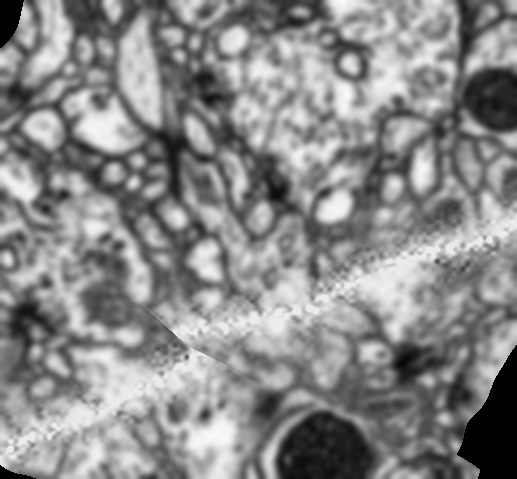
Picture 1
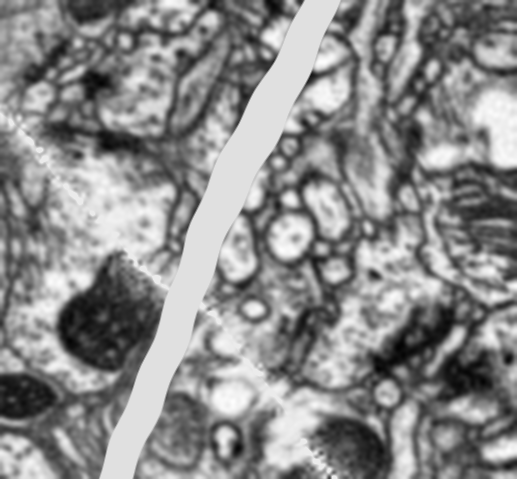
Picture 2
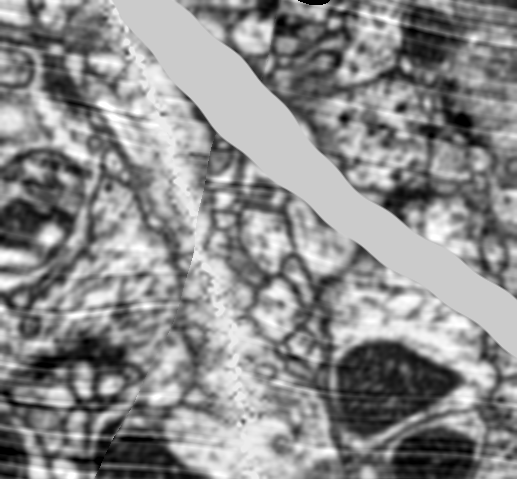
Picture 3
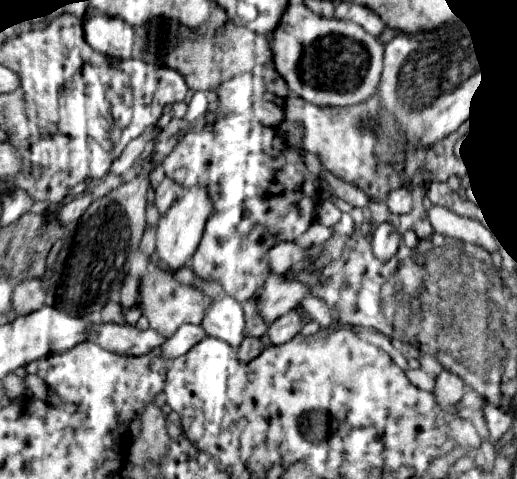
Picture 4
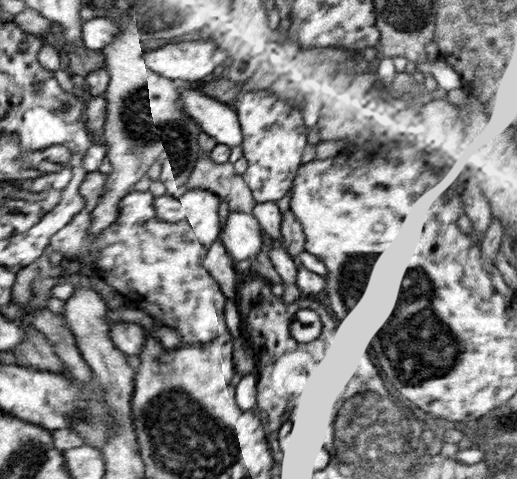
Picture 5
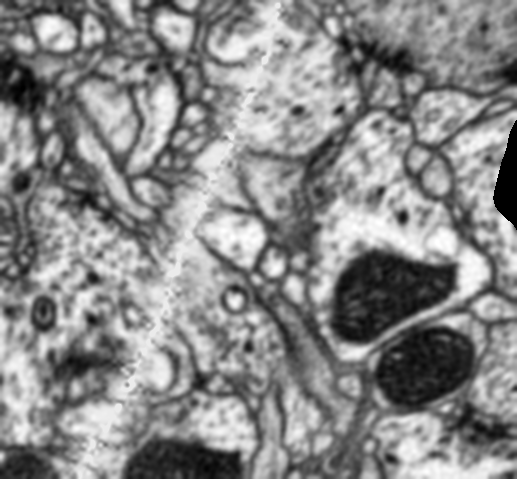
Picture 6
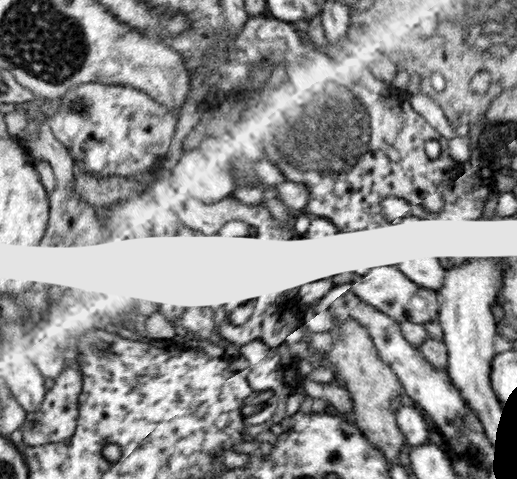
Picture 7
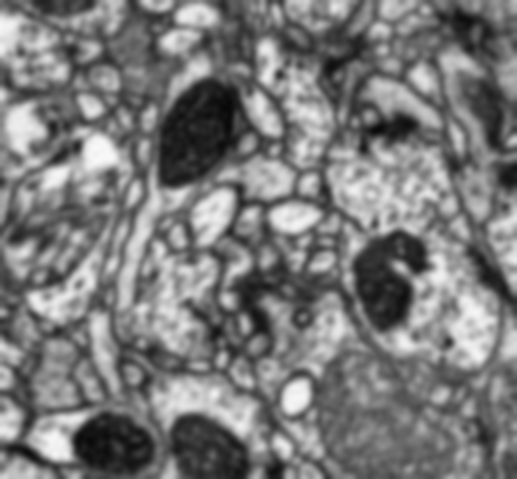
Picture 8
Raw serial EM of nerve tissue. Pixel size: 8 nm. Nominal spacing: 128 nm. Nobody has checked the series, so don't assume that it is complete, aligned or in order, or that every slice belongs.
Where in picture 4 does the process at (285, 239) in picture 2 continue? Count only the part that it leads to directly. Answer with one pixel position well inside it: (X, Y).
(223, 318)

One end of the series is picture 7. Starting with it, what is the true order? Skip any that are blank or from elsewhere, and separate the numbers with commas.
7, 1, 6, 3, 2, 5, 8, 4

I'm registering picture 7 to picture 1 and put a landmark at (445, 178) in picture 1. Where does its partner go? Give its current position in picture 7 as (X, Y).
(9, 388)

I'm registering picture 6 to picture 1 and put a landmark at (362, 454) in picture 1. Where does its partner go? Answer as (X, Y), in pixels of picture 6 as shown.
(400, 398)

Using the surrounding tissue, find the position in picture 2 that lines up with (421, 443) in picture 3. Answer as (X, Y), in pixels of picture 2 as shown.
(44, 381)

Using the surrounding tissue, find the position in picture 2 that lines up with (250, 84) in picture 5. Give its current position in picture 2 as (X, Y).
(236, 65)

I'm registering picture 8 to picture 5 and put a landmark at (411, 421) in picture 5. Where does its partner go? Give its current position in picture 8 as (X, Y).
(392, 380)

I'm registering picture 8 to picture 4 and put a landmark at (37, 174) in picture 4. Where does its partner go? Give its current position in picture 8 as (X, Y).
(89, 103)

